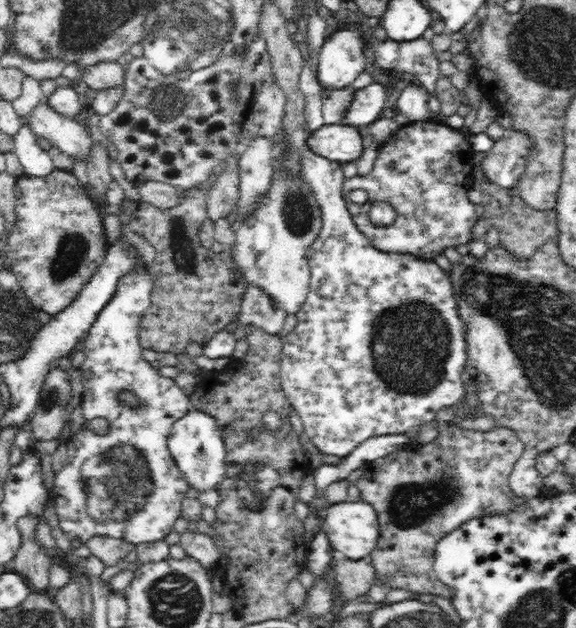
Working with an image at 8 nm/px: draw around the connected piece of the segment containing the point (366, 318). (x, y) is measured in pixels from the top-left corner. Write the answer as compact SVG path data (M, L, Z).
M305 149L300 160L301 179L310 189L319 206L321 214L321 227L317 237L310 244L307 263L311 270L309 294L302 308L295 314L298 323L285 337L280 338L283 344L281 364L279 367L279 379L285 400L294 408L294 412L302 419L304 430L310 441L323 454L345 457L350 454L361 442L375 436L388 436L389 434L403 434L412 428L420 426L424 422L434 420L436 412L440 408L453 406L464 398L464 384L462 383L462 371L465 370L466 358L466 323L458 312L457 300L454 299L453 282L443 268L436 263L413 255L394 255L391 252L382 252L371 245L363 232L359 231L350 211L347 210L346 201L342 196L342 183L345 179L342 165L339 162L327 160L324 156L315 154L313 150Z

